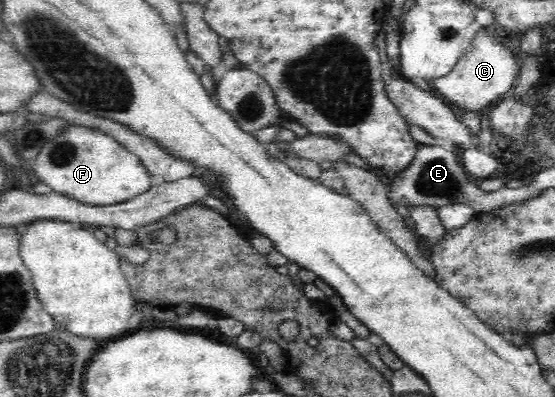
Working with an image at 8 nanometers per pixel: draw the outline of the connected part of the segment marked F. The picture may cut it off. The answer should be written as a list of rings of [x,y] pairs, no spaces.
[[[73,125],[43,144],[34,160],[34,174],[52,190],[84,204],[120,204],[150,188],[151,174],[142,161],[116,139],[97,129]]]

